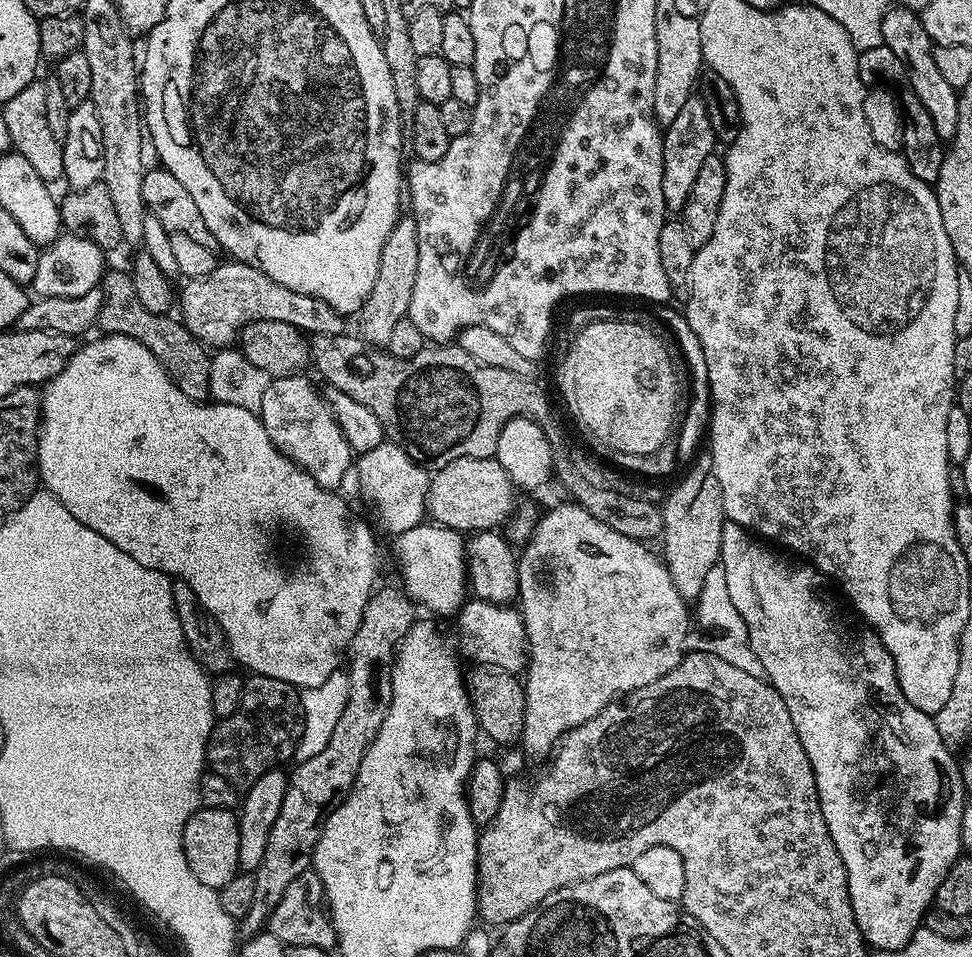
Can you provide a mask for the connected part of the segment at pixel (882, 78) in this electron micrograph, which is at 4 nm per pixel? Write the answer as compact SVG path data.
M884 43L873 48L865 48L858 58L858 74L864 85L877 84L892 95L892 100L900 111L900 120L904 123L904 148L902 147L904 160L910 166L914 178L935 185L938 174L942 174L946 144L940 139L938 130L934 130L934 122L930 119L930 114L926 114L926 106L918 102L918 94L914 94L910 86L902 61L894 55L894 50L890 50Z

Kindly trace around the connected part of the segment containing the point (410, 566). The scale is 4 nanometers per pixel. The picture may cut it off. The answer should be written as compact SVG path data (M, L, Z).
M421 522L418 526L414 526L410 530L406 530L405 532L399 533L395 537L396 540L396 560L400 563L400 576L404 581L402 581L402 587L405 592L408 593L409 596L412 597L413 601L417 605L423 606L425 604L426 607L429 608L432 612L441 612L442 615L448 616L451 612L456 612L460 608L460 603L464 600L464 592L466 596L466 589L469 587L468 583L468 561L464 559L464 546L466 543L465 537L461 535L461 533L457 532L454 529L443 528L439 524L435 522Z

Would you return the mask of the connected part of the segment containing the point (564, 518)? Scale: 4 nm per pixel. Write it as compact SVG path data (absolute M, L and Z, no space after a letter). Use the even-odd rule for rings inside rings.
M575 502L560 504L552 508L548 513L541 515L536 522L536 528L532 531L532 537L523 545L519 553L516 565L518 566L518 611L524 619L524 629L528 635L528 659L526 661L526 675L523 677L524 697L526 698L526 710L524 711L524 734L522 745L524 752L532 760L540 760L551 757L554 749L559 745L560 739L572 728L582 726L582 722L590 722L594 714L598 714L610 702L627 696L629 692L638 690L642 686L650 686L650 682L658 682L662 674L670 674L674 666L678 666L686 655L684 643L688 640L688 620L690 624L690 608L674 586L674 578L670 578L668 568L663 559L651 552L647 543L627 537L626 534L618 534L606 522L594 518L586 509Z

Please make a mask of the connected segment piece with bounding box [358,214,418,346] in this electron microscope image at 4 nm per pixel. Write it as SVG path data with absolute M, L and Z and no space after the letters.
M404 214L396 221L394 230L390 230L390 238L386 238L386 246L382 246L382 258L378 262L378 278L374 278L374 286L358 313L360 319L358 332L368 344L388 345L394 325L402 322L408 315L410 298L414 294L414 277L417 274L418 226L414 215Z

